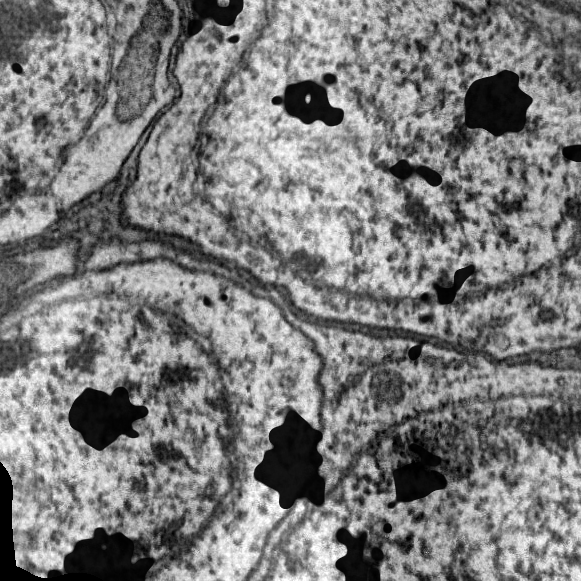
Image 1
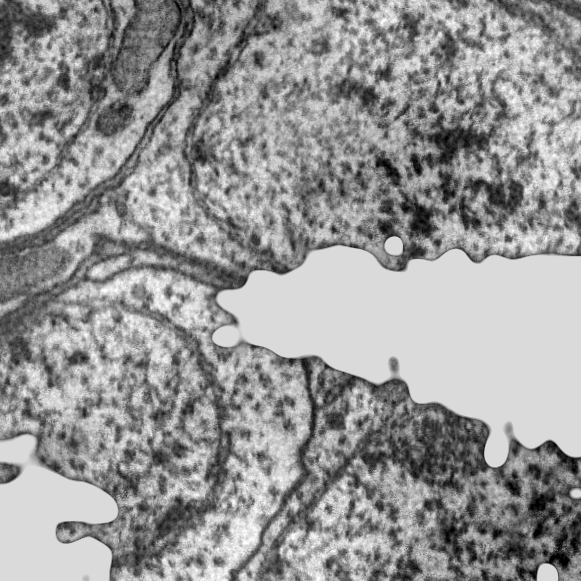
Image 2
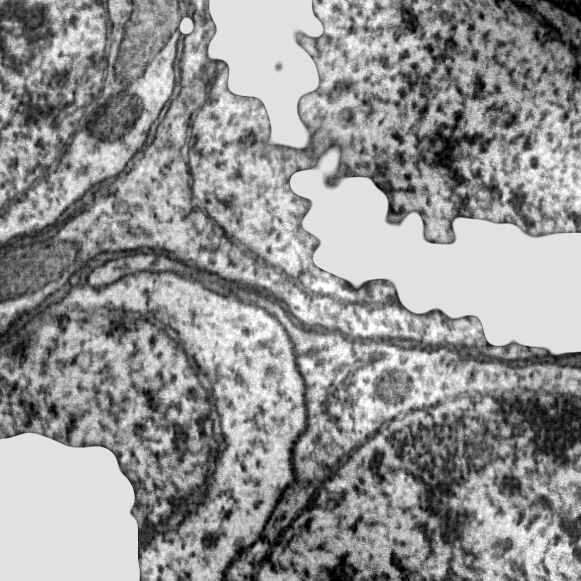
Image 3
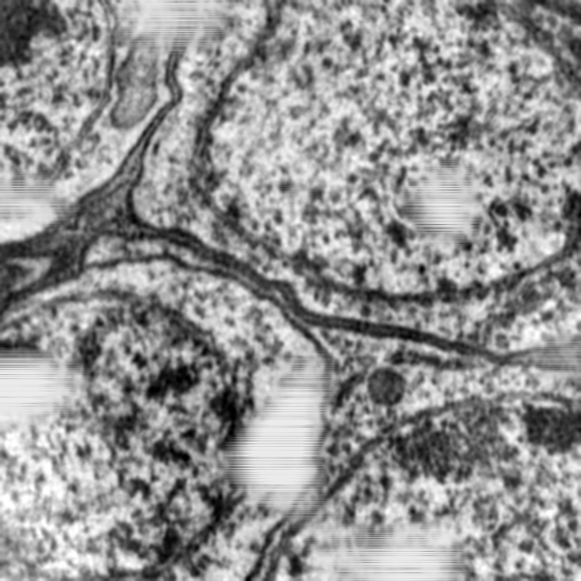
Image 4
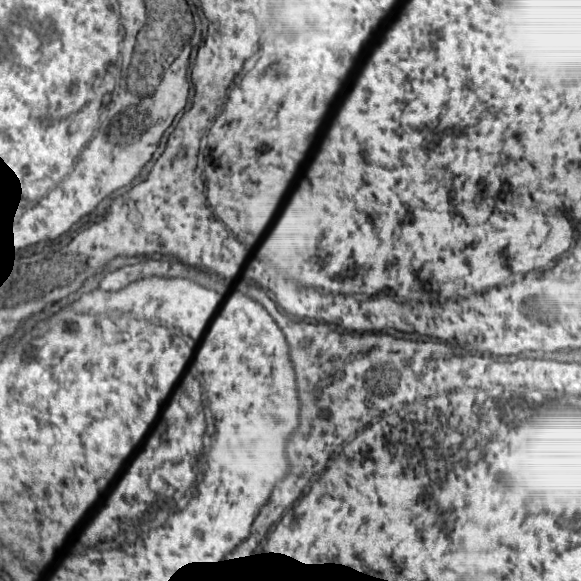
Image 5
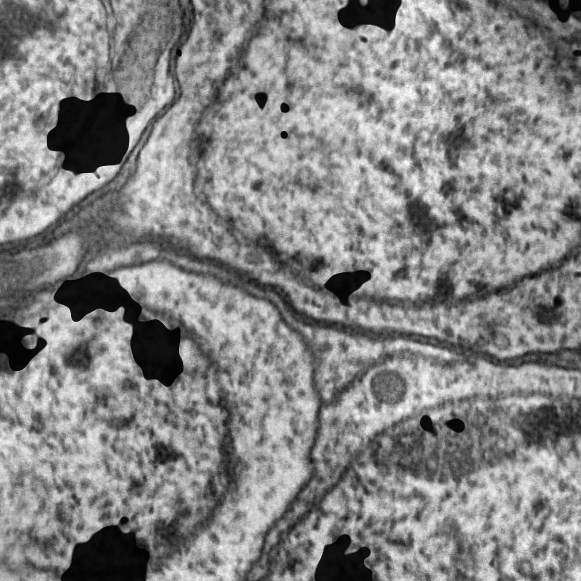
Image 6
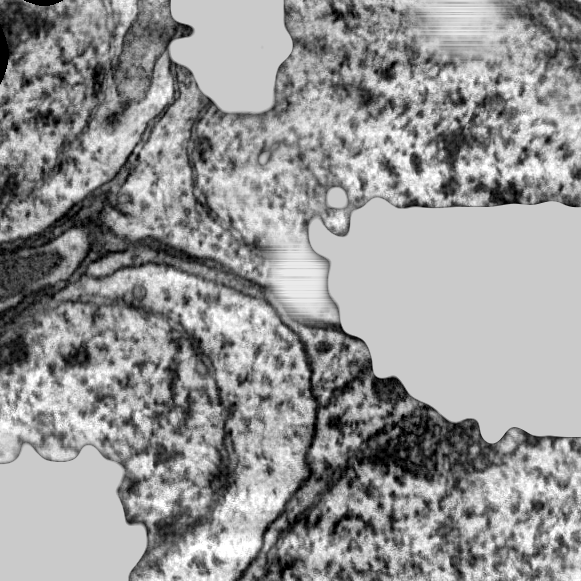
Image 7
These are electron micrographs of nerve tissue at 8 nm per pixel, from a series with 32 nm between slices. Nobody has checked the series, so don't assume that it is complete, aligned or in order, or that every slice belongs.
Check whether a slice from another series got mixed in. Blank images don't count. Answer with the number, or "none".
none

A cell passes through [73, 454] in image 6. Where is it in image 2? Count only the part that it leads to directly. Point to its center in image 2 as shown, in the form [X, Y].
[119, 430]

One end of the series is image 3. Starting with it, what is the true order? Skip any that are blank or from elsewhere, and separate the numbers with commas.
3, 5, 2, 7, 6, 1, 4

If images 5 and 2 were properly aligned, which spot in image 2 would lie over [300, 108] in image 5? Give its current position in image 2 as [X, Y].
[281, 96]

